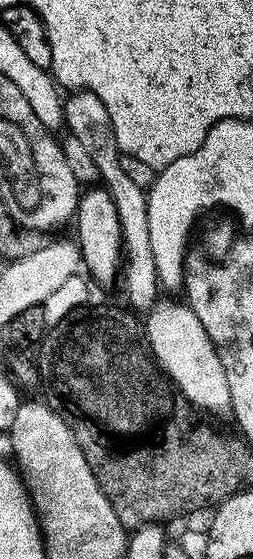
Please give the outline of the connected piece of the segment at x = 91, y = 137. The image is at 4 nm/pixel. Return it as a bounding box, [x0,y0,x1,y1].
[64,89,160,312]

